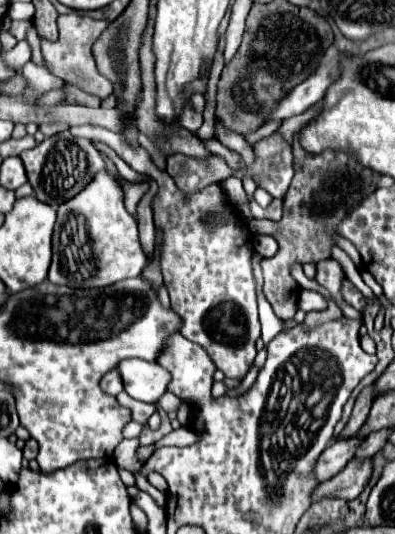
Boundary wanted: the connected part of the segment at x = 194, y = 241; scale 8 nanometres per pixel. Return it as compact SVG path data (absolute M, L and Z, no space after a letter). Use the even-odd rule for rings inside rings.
M73 126L69 130L75 136L95 138L109 144L133 170L147 172L153 180L157 180L159 192L153 198L153 216L155 226L163 236L161 272L169 290L171 308L183 318L181 334L203 346L225 378L243 380L257 354L255 340L261 336L255 278L251 270L253 244L235 210L225 206L221 188L211 184L195 194L183 194L181 190L175 190L173 178L153 164L147 150L139 144L127 142L123 134L97 126ZM215 212L225 218L225 224L207 226L203 220L207 214Z

